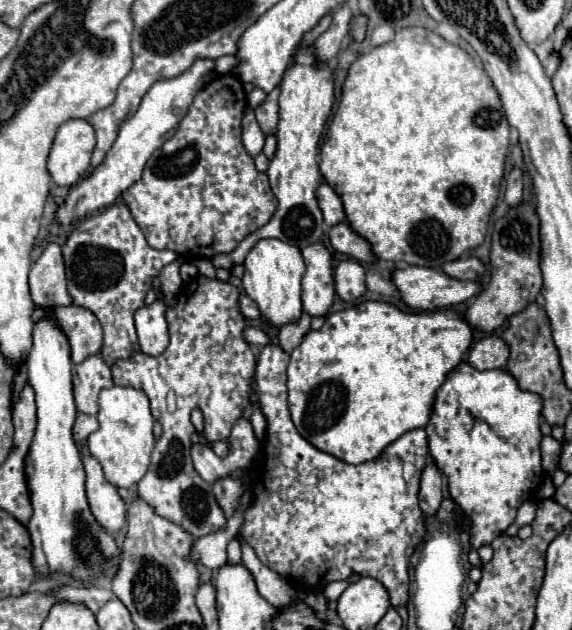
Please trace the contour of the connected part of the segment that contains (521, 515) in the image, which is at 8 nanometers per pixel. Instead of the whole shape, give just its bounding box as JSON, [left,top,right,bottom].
[505,501,537,535]

